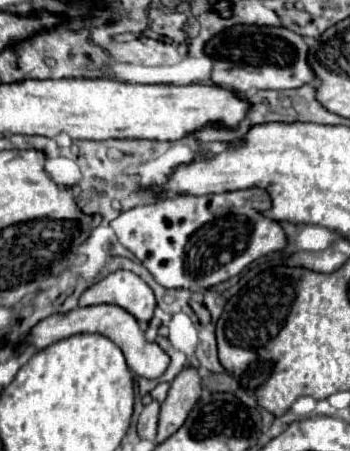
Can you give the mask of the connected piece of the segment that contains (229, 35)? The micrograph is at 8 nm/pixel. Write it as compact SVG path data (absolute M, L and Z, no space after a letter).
M235 24L229 30L215 34L205 44L205 54L213 62L211 80L217 86L233 88L237 92L253 90L285 90L297 88L315 80L313 70L307 64L309 46L299 34L283 26L245 26Z

